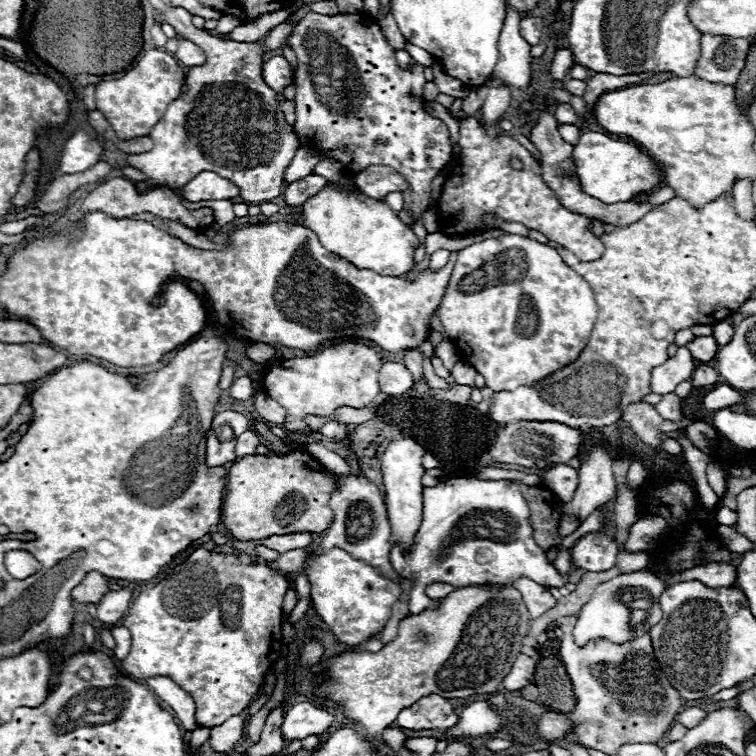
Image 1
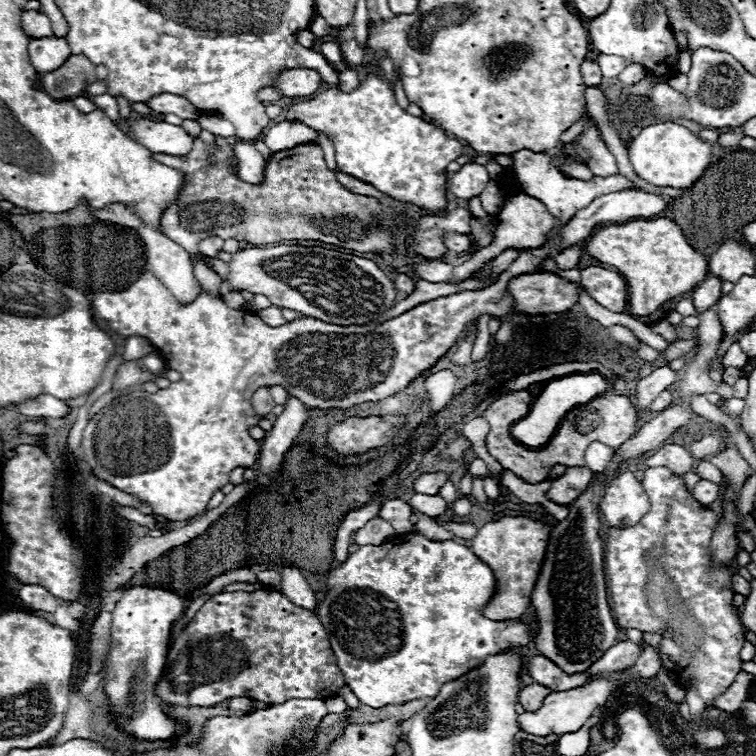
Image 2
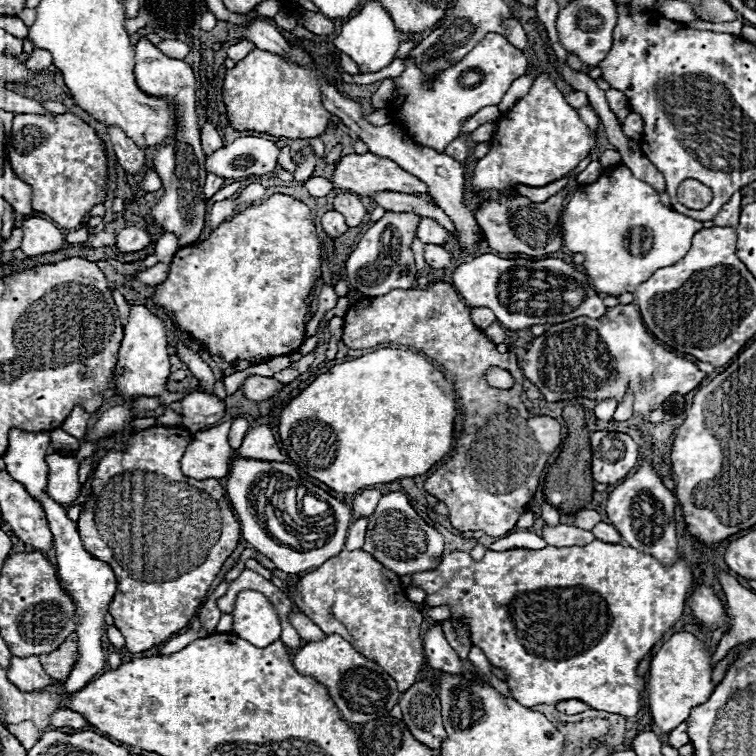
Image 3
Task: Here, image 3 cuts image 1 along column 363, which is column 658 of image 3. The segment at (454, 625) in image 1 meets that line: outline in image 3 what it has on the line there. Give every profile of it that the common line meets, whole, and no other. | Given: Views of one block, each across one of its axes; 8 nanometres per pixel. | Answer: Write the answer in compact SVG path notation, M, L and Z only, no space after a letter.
M676 632L670 640L666 640L652 658L646 690L656 726L666 734L672 732L690 716L692 708L702 706L714 692L712 654L706 650L704 642L690 632Z

